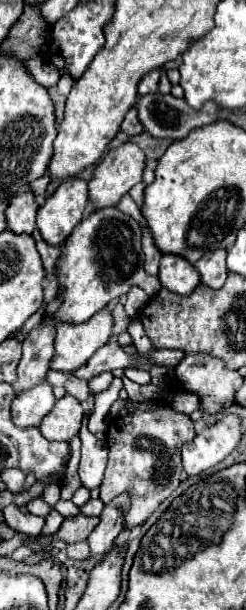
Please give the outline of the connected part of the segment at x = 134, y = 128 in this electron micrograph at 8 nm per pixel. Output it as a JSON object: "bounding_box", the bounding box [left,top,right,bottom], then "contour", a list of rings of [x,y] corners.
{"bounding_box":[122,110,144,136],"contour":[[[130,110],[126,116],[124,116],[124,122],[122,122],[122,132],[126,136],[136,136],[140,134],[144,128],[140,126],[140,122],[136,122],[136,110]]]}

